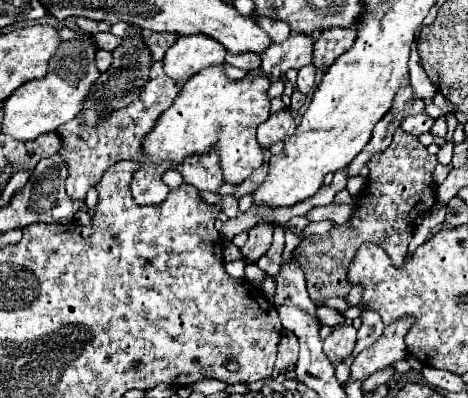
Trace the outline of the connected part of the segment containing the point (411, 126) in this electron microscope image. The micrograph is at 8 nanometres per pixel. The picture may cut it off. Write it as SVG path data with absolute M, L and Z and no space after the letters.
M416 115L416 117L406 117L400 127L402 127L406 133L420 135L420 133L432 131L432 125L434 125L434 119L430 119L428 115Z

